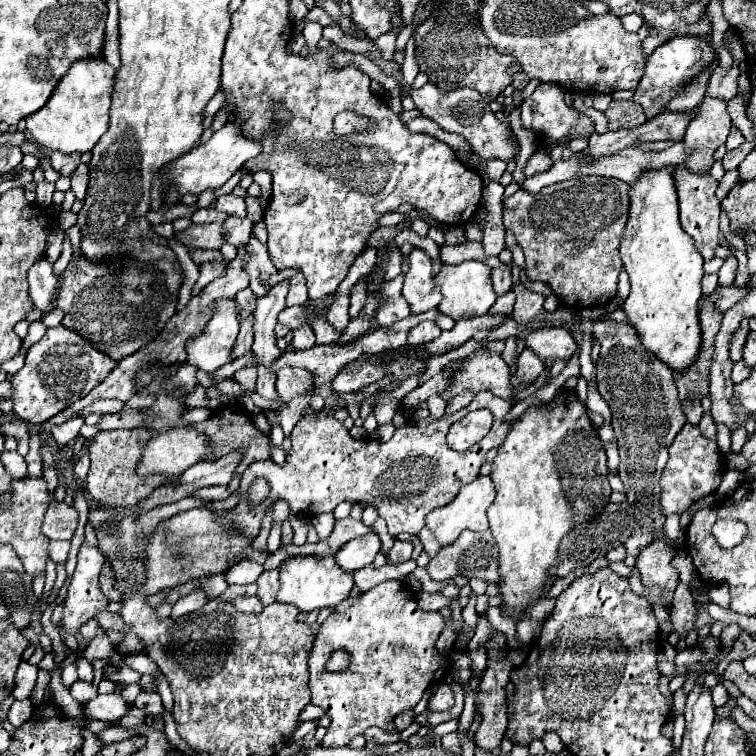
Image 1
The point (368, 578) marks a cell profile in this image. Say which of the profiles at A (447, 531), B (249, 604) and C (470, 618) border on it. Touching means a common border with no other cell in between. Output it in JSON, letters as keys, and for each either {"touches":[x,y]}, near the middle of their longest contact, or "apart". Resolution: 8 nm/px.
{"A":"apart","B":"apart","C":"apart"}

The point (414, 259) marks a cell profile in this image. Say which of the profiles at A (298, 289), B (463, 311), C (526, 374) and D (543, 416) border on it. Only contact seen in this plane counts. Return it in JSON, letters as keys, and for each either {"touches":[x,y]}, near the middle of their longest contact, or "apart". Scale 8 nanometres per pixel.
{"A":"apart","B":{"touches":[440,291]},"C":"apart","D":"apart"}

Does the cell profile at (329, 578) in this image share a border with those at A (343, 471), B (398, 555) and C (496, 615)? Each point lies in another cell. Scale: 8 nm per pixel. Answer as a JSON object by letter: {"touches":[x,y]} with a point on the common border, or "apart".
{"A":"apart","B":"apart","C":"apart"}

